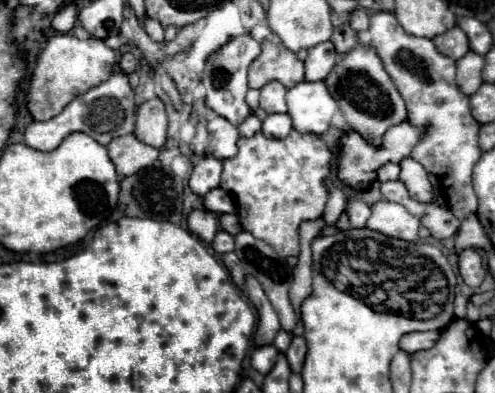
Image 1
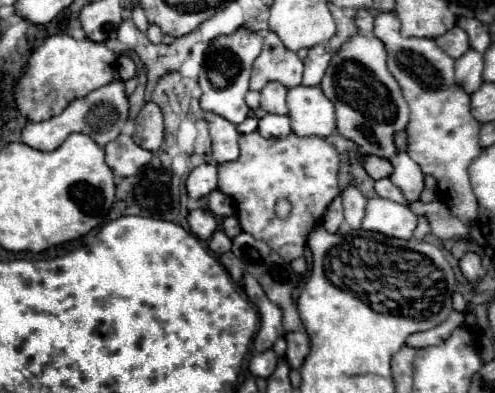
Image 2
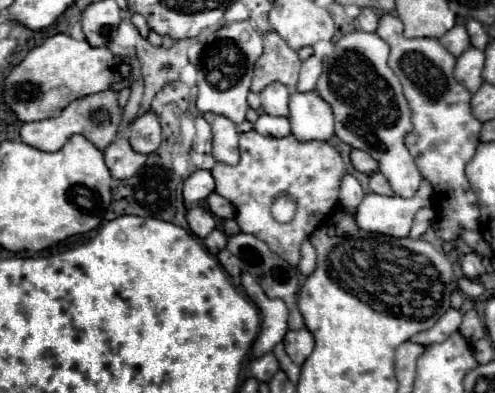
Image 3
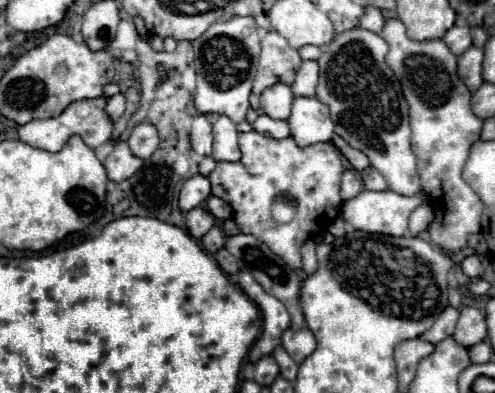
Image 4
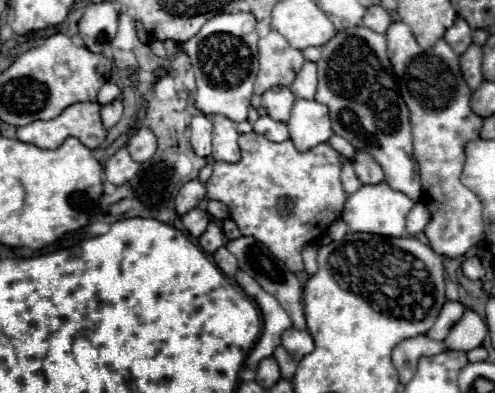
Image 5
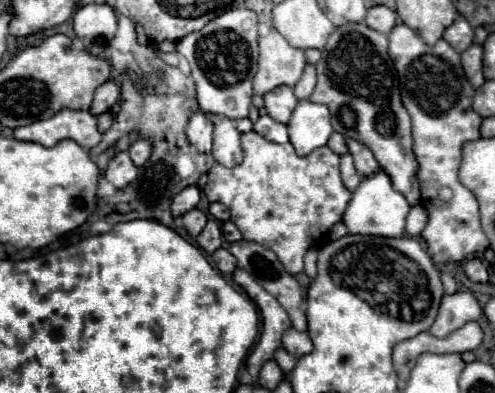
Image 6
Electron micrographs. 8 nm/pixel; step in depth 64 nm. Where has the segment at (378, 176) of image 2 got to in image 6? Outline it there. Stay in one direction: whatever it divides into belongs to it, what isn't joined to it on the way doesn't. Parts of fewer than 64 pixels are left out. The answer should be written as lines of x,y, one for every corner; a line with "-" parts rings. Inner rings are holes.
334,132
334,134
330,136
328,146
330,146
330,148
336,152
336,154
344,154
344,152
348,152
348,146
346,146
344,136
342,136
342,134
338,134
338,132

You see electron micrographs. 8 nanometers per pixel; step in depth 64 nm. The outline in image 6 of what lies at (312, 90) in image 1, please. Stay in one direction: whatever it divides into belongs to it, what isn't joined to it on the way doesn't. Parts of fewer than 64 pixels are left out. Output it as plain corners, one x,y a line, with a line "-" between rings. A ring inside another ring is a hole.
300,100
292,112
288,126
290,142
298,156
306,156
312,150
324,146
334,132
330,126
328,106
310,100

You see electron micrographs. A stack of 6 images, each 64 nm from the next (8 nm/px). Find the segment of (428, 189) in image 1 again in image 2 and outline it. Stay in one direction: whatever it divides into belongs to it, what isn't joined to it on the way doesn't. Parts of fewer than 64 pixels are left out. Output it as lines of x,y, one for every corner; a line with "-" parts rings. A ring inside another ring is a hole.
352,36
346,44
342,44
338,52
334,52
320,86
324,94
334,102
340,134
360,146
362,152
390,160
394,166
390,180
404,192
408,200
420,200
424,192
424,174
406,152
396,152
392,140
396,130
406,128
410,110
406,100
402,98
398,82
386,68
384,44
374,36

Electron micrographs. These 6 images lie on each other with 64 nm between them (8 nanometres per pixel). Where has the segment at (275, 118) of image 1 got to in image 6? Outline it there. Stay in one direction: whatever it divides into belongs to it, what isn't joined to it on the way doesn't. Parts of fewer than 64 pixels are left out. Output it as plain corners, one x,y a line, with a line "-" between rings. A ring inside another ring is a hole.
260,116
258,122
254,124
254,130
260,136
264,136
266,140
272,140
276,144
288,142
288,130
286,130
286,126
280,124
280,122
276,122
276,120
272,120
270,116

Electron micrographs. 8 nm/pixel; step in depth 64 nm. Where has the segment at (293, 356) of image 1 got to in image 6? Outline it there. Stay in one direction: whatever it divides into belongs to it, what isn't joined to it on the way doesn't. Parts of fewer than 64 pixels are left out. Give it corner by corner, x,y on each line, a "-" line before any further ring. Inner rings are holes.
288,328
288,332
284,332
282,336
282,346
296,358
312,352
312,340
306,332
300,332
300,330
294,330
294,328

